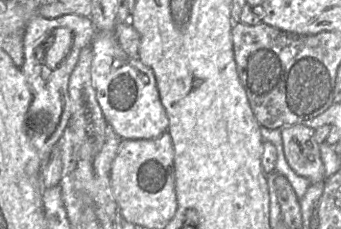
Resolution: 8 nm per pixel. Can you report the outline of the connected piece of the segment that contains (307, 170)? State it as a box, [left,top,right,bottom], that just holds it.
[281,124,325,184]

